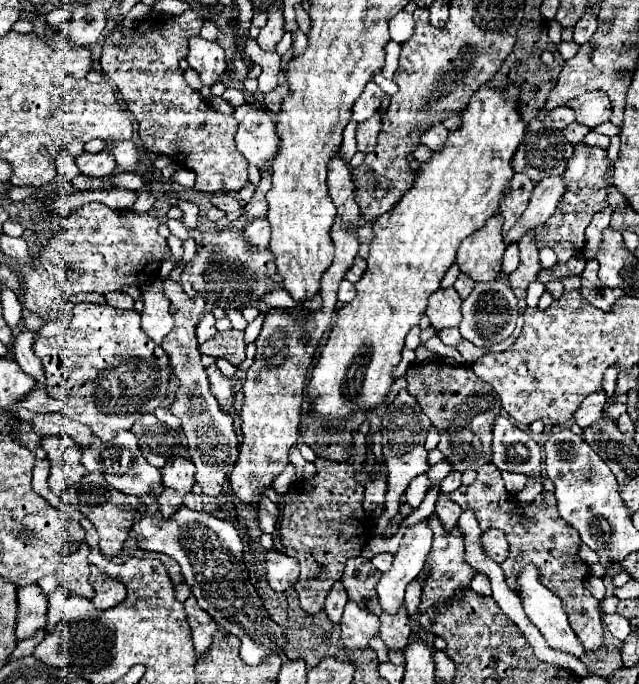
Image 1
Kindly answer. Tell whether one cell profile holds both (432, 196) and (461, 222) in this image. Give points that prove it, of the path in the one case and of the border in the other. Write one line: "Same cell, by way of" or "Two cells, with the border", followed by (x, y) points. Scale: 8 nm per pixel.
Same cell, by way of (443, 212)

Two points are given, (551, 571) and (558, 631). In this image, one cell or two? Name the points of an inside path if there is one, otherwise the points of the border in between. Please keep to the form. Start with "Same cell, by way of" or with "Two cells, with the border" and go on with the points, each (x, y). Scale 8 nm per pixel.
Two cells, with the border (525, 565), (534, 565), (537, 568), (537, 577), (540, 579), (540, 582), (560, 598), (566, 611), (568, 622), (582, 646)

